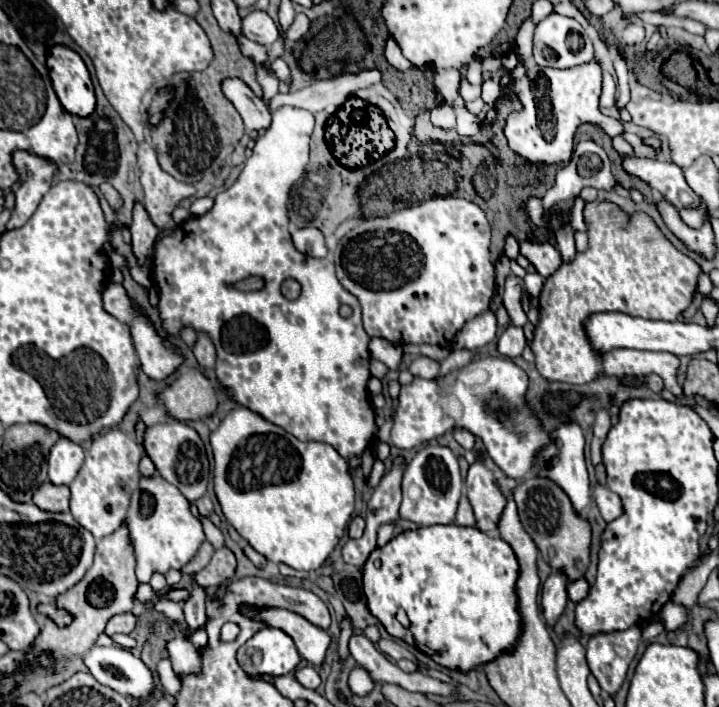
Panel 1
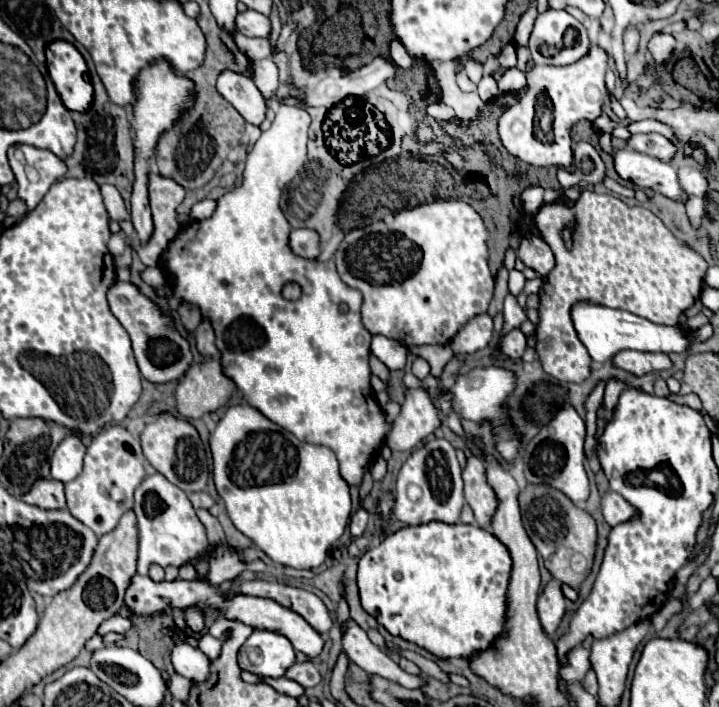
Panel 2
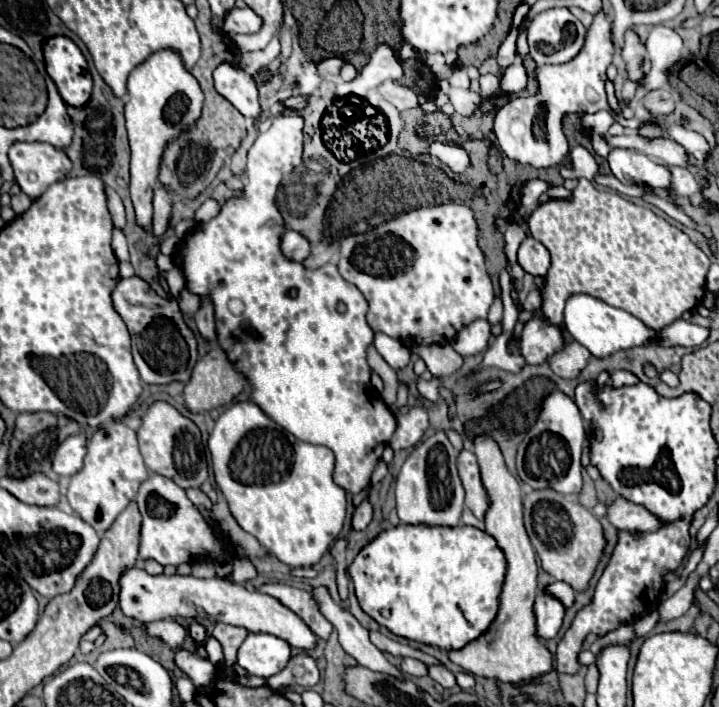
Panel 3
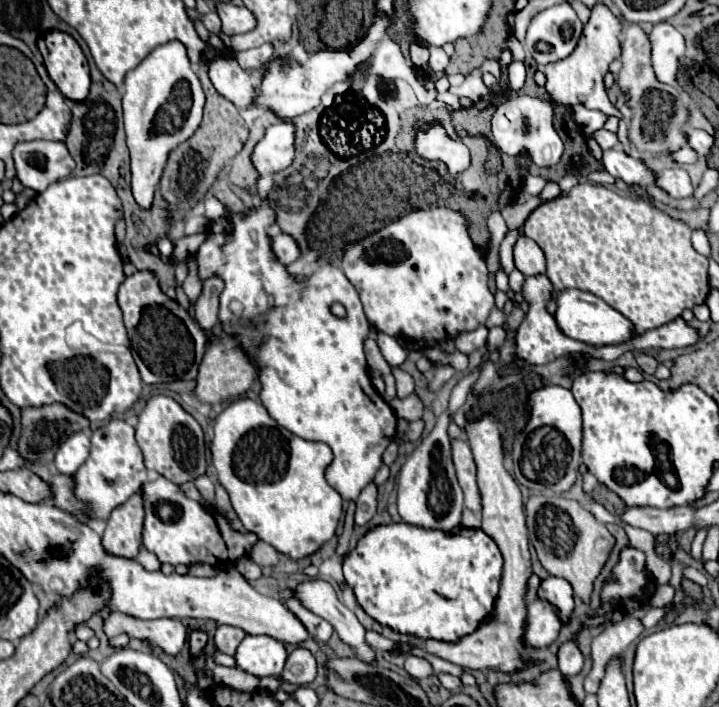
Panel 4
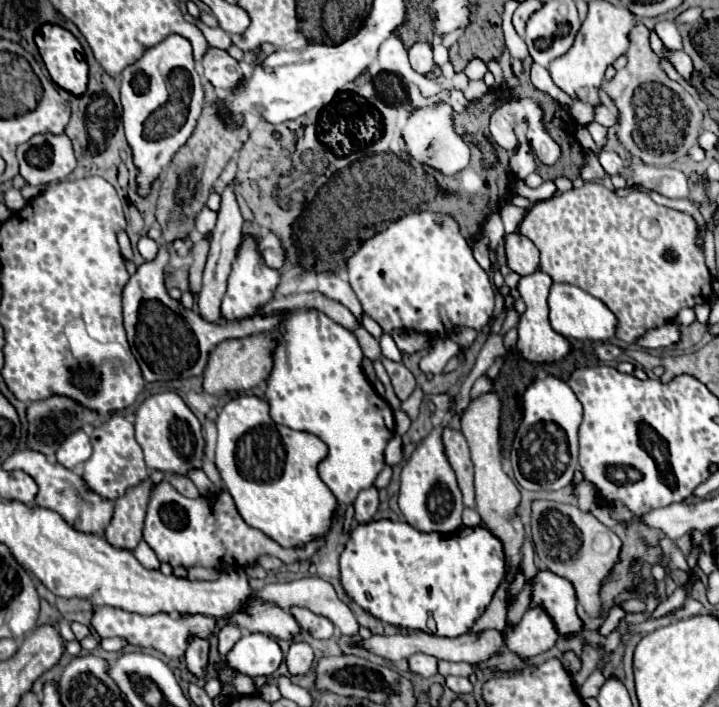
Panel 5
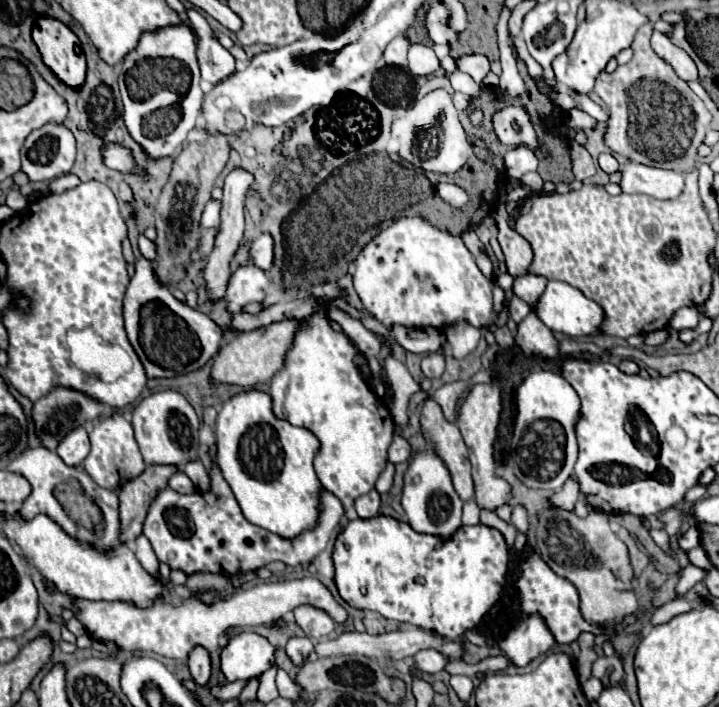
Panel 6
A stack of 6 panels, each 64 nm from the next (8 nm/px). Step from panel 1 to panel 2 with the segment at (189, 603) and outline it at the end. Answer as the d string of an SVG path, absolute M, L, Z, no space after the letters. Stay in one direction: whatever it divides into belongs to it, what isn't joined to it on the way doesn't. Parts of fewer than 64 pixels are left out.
M188 606L186 608L186 624L194 634L200 634L204 630L204 614L198 606Z

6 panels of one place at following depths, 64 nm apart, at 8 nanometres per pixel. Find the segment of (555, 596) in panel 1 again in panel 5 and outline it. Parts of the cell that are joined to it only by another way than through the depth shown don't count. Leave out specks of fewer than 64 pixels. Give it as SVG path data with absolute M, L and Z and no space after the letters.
M540 606L528 608L522 620L512 626L512 630L506 628L504 632L506 646L520 658L530 658L550 650L556 644L558 636L560 634L556 630L554 620Z

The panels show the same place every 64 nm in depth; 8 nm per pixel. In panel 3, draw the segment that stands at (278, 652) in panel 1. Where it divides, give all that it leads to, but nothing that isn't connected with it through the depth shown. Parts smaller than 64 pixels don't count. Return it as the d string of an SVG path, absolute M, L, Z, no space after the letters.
M250 634L240 650L238 664L252 676L270 678L290 660L290 644L272 634Z

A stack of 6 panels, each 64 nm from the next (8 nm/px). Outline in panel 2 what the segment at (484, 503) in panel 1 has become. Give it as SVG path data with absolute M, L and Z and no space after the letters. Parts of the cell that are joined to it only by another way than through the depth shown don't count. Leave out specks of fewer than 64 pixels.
M476 456L468 458L468 464L462 470L462 478L464 478L464 496L470 508L474 510L478 526L488 528L498 508L498 498L486 480L486 468L482 460Z

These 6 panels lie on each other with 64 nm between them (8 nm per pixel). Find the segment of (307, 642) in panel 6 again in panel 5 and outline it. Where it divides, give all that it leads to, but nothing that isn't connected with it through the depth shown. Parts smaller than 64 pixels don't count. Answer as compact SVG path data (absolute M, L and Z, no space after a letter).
M292 642L286 654L286 666L290 676L306 676L314 666L314 652L306 642Z

